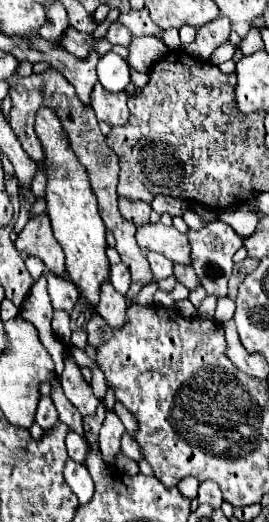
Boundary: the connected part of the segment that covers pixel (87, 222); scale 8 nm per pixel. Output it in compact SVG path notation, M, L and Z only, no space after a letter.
M39 108L37 118L35 118L35 132L41 140L45 160L41 170L47 176L47 216L53 226L53 236L61 244L65 258L67 258L67 272L69 280L81 290L85 302L95 308L99 302L99 288L109 276L109 260L105 256L105 224L97 212L97 200L95 194L91 192L89 184L89 174L75 158L71 144L67 140L67 132L63 130L63 124L53 112L53 108Z

